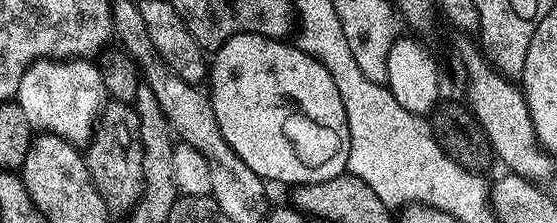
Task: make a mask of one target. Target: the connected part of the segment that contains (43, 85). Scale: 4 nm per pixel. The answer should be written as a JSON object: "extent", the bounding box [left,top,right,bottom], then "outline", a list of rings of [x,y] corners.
{"extent":[17,61,109,145],"outline":[[[40,61],[27,68],[21,77],[17,102],[25,113],[25,121],[29,121],[32,129],[39,133],[59,135],[74,145],[91,143],[101,112],[109,99],[103,84],[103,72],[93,64],[91,61]]]}

